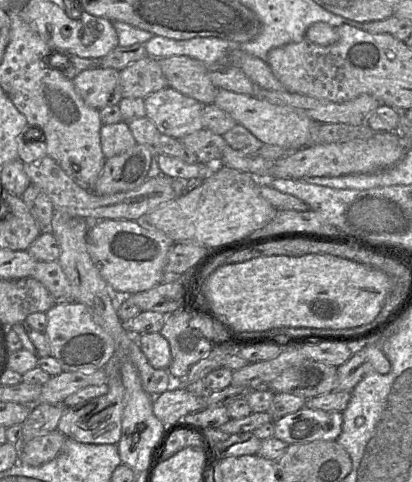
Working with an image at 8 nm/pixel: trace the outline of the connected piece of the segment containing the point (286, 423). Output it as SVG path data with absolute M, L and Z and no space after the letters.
M306 405L274 421L274 437L288 445L315 440L336 440L343 425L342 412L324 411Z

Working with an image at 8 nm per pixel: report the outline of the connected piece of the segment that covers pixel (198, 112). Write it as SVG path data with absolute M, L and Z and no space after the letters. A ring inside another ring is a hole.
M171 87L144 98L146 116L158 131L176 139L202 128L203 104Z

